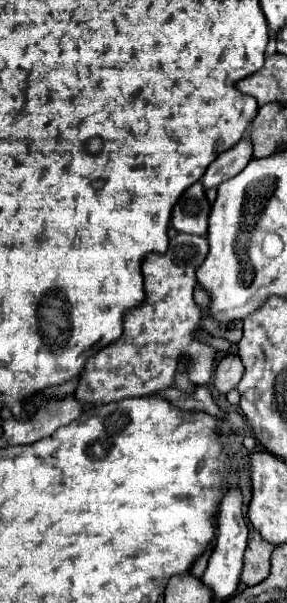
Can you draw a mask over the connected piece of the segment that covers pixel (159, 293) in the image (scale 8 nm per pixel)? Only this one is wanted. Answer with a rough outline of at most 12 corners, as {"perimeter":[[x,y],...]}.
{"perimeter":[[177,233],[141,263],[145,299],[93,353],[75,397],[99,405],[211,379],[215,349],[191,339],[205,237]]}

